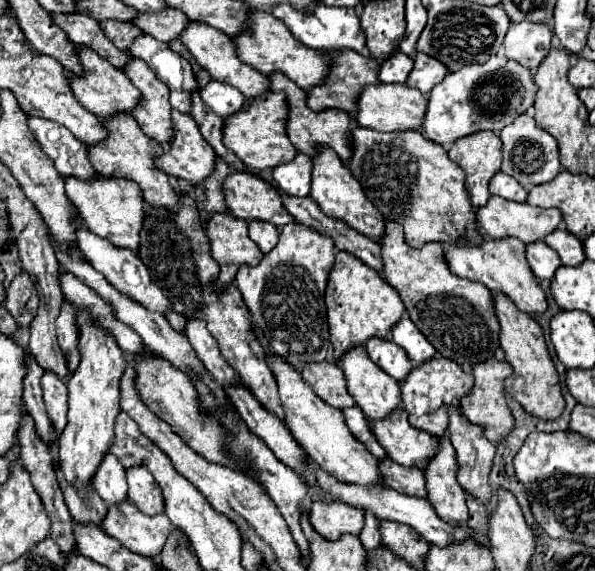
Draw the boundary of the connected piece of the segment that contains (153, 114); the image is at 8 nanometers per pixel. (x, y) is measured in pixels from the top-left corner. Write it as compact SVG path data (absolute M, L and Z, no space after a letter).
M133 56L131 60L127 60L123 72L141 92L141 100L131 114L137 118L141 130L149 138L165 144L167 140L171 140L169 88L151 72L151 68L147 68L143 60L137 60Z

